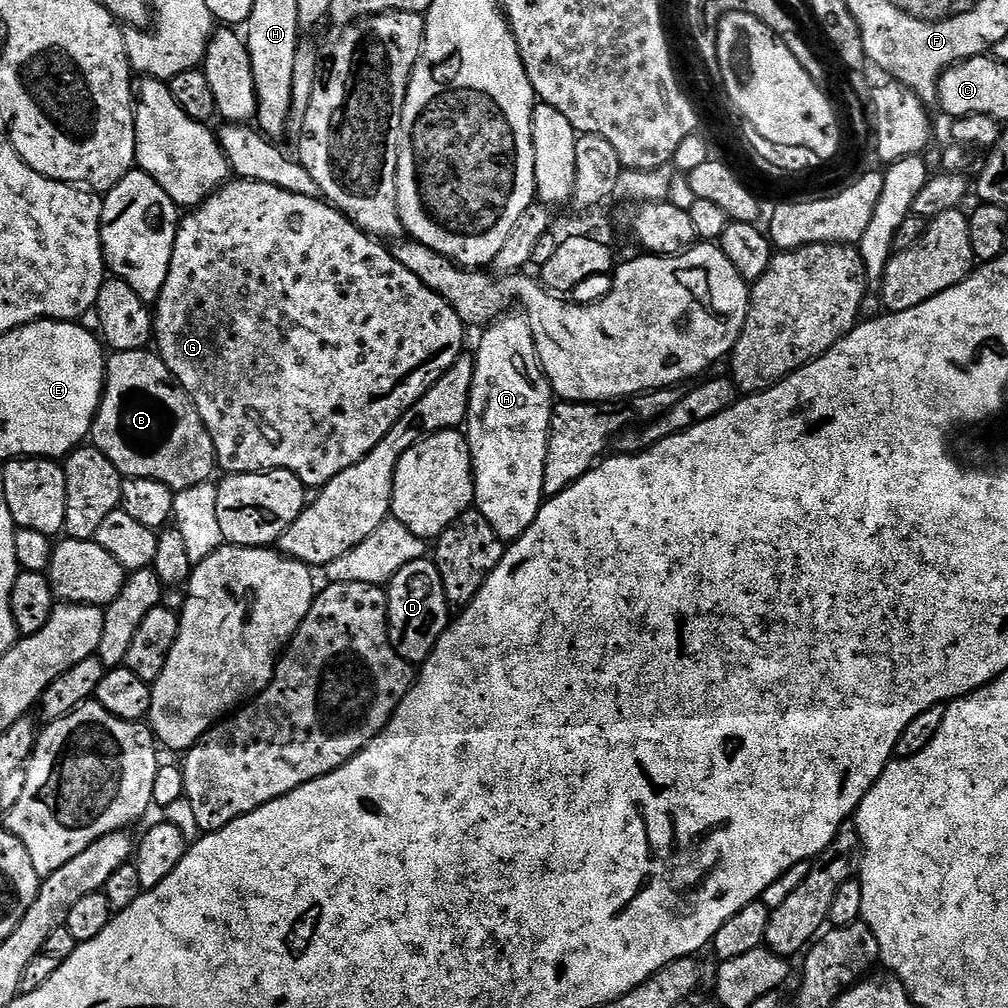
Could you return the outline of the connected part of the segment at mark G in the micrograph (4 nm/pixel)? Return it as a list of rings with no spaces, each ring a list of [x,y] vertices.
[[[239,178],[229,179],[219,192],[212,193],[207,200],[202,201],[197,208],[191,209],[181,219],[176,229],[176,241],[174,242],[174,254],[170,258],[170,270],[166,274],[166,282],[162,286],[160,297],[156,299],[154,305],[155,351],[158,353],[160,360],[170,370],[172,379],[187,392],[188,397],[194,402],[194,406],[214,442],[217,465],[221,469],[225,468],[223,471],[228,474],[237,472],[271,472],[273,468],[285,468],[293,472],[302,481],[305,489],[308,490],[323,488],[334,478],[338,478],[338,474],[342,474],[342,470],[362,462],[362,458],[366,458],[366,454],[370,454],[370,450],[374,450],[374,446],[378,446],[378,442],[382,442],[382,438],[386,438],[386,434],[394,426],[394,422],[398,422],[398,418],[402,418],[402,414],[406,414],[406,410],[413,408],[436,385],[438,378],[442,378],[442,374],[446,374],[446,370],[450,370],[450,366],[454,366],[454,362],[465,351],[464,331],[466,331],[464,321],[458,318],[455,310],[441,296],[434,294],[421,280],[414,278],[414,274],[410,274],[410,270],[406,270],[406,266],[402,266],[402,262],[394,259],[391,251],[379,239],[360,231],[337,208],[332,207],[331,204],[320,198],[306,198],[302,194],[290,194],[290,190],[282,190],[278,186],[270,186],[266,182],[254,182],[253,180]]]

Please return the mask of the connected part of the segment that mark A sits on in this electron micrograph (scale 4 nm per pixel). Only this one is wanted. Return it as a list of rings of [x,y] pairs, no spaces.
[[[519,311],[511,312],[483,329],[484,337],[474,351],[466,421],[476,480],[474,508],[505,542],[526,534],[546,499],[546,450],[554,407],[554,393],[536,353],[528,319]]]

